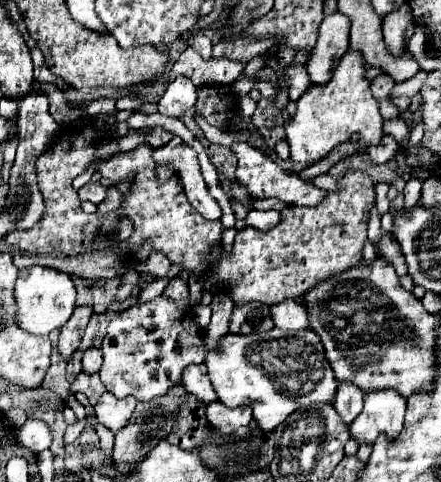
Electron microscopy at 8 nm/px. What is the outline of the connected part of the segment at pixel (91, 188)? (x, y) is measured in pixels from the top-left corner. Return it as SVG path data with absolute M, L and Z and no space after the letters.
M87 183L85 187L79 189L81 201L91 201L91 203L99 205L101 201L105 201L105 197L107 197L107 185L103 185L103 183Z

